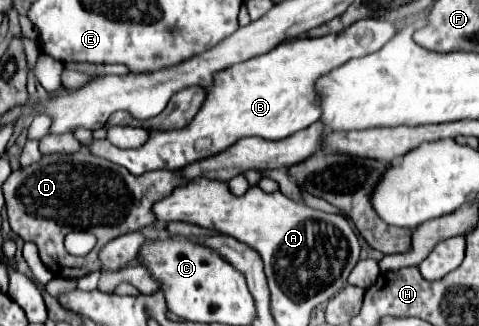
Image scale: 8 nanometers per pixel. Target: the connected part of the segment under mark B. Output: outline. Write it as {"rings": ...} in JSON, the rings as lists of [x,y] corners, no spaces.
{"rings":[[[363,19],[363,21],[353,23],[349,29],[345,29],[339,35],[325,35],[319,39],[305,37],[305,39],[281,43],[275,49],[271,49],[269,53],[263,53],[261,57],[257,55],[253,59],[247,59],[245,63],[235,63],[233,67],[227,67],[225,71],[219,71],[217,75],[213,75],[213,83],[205,89],[205,103],[201,105],[201,111],[197,111],[197,115],[193,117],[193,123],[189,123],[189,127],[185,127],[181,131],[149,131],[149,143],[143,143],[137,149],[119,149],[113,143],[109,143],[107,139],[101,139],[101,141],[93,139],[89,145],[83,145],[83,147],[89,149],[97,157],[105,157],[111,163],[127,167],[133,175],[143,175],[143,173],[155,171],[155,169],[169,169],[169,171],[183,169],[185,165],[189,165],[193,161],[199,161],[199,159],[205,159],[205,157],[225,151],[241,137],[257,135],[257,137],[271,139],[271,141],[285,139],[285,137],[293,135],[293,131],[301,131],[301,129],[309,127],[311,123],[319,121],[321,109],[315,103],[315,89],[313,89],[317,77],[329,73],[331,69],[347,63],[353,57],[365,57],[365,55],[377,51],[395,33],[397,33],[397,29],[389,21]]]}

